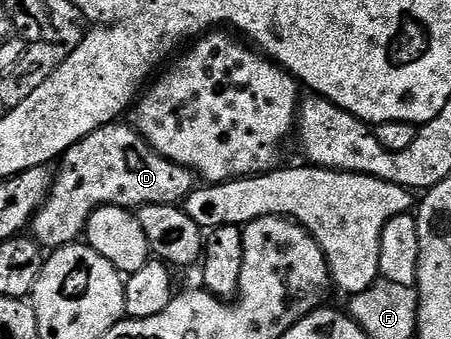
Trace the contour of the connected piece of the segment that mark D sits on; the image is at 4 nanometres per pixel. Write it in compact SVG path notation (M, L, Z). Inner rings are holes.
M114 123L101 128L75 143L60 158L61 170L56 170L53 188L49 190L49 199L31 222L32 240L46 250L60 249L62 245L74 244L84 234L89 216L104 205L123 205L140 207L142 205L175 205L184 202L185 197L195 187L194 174L174 161L168 161L140 137L136 129L128 124Z

